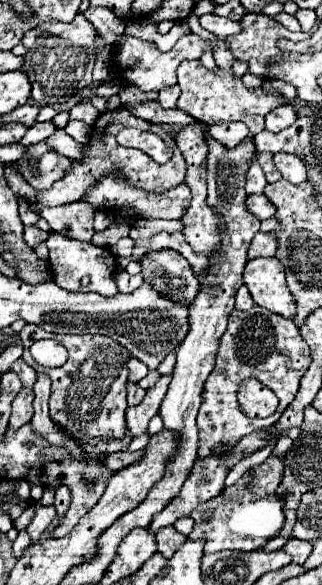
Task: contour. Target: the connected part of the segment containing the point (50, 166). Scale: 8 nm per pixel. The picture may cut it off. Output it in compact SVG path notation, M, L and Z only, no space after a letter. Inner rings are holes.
M49 150L47 154L43 154L37 162L35 162L35 170L39 172L39 176L33 176L29 166L27 166L27 158L23 158L21 162L21 176L35 188L35 190L47 190L53 186L55 180L61 180L69 170L71 170L71 160L61 156L55 150Z

